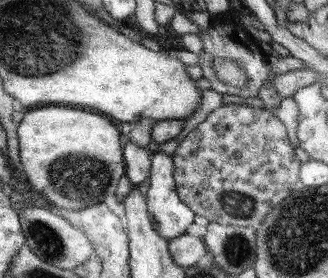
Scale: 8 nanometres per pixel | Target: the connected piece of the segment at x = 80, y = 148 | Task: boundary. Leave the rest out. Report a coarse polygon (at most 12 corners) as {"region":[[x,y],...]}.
{"region":[[27,111],[28,186],[56,207],[103,203],[123,176],[97,112]]}

